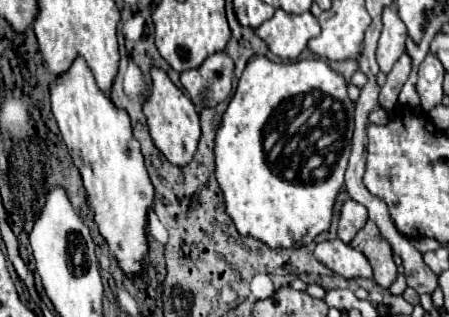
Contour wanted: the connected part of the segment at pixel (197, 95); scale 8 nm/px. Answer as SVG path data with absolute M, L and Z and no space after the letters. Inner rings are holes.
M221 51L211 55L199 69L189 69L181 73L181 83L187 97L199 107L217 107L231 93L233 61Z

